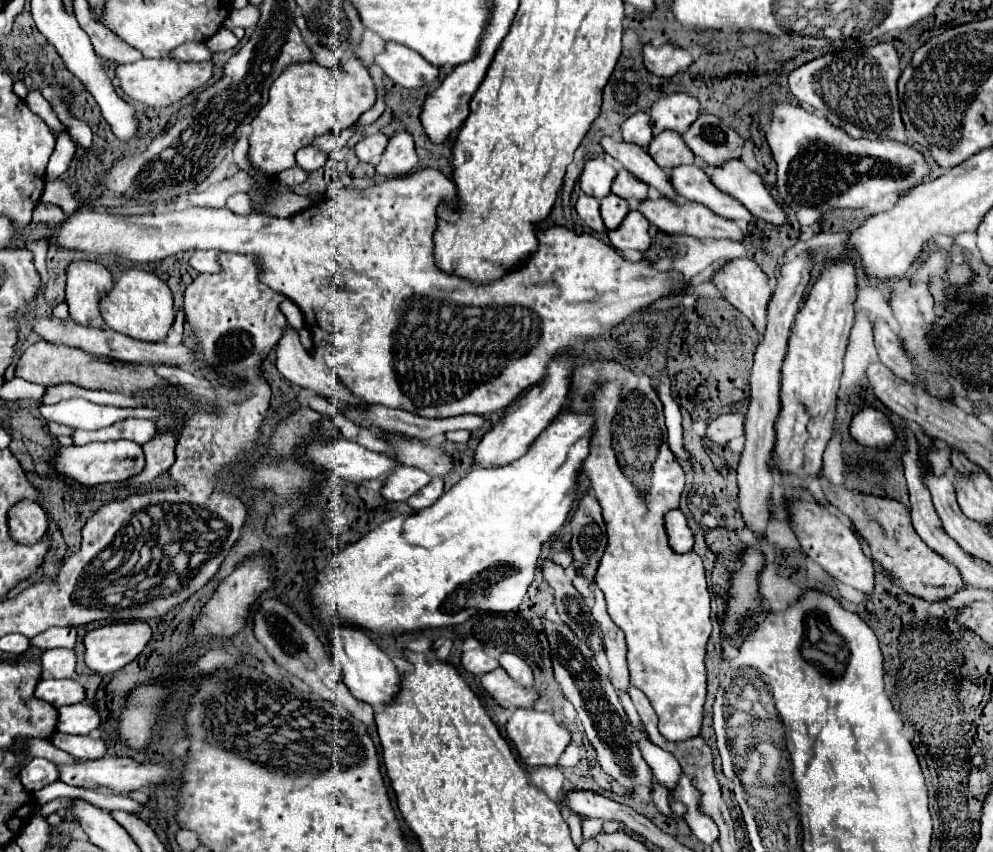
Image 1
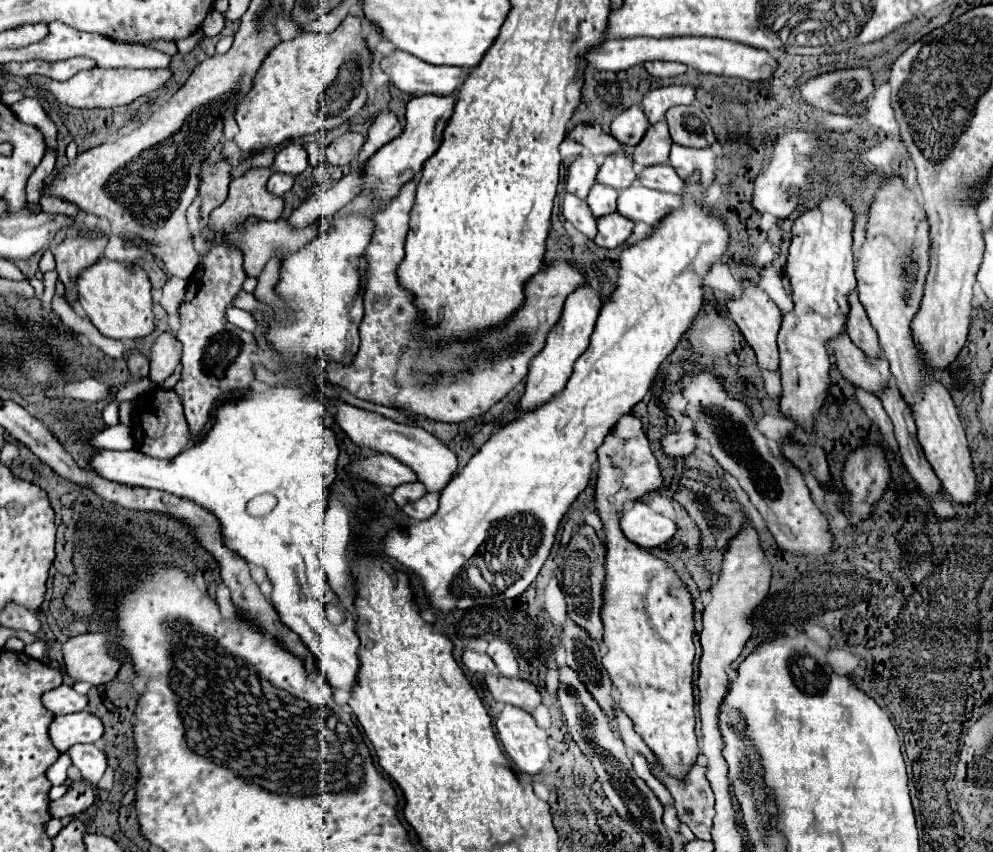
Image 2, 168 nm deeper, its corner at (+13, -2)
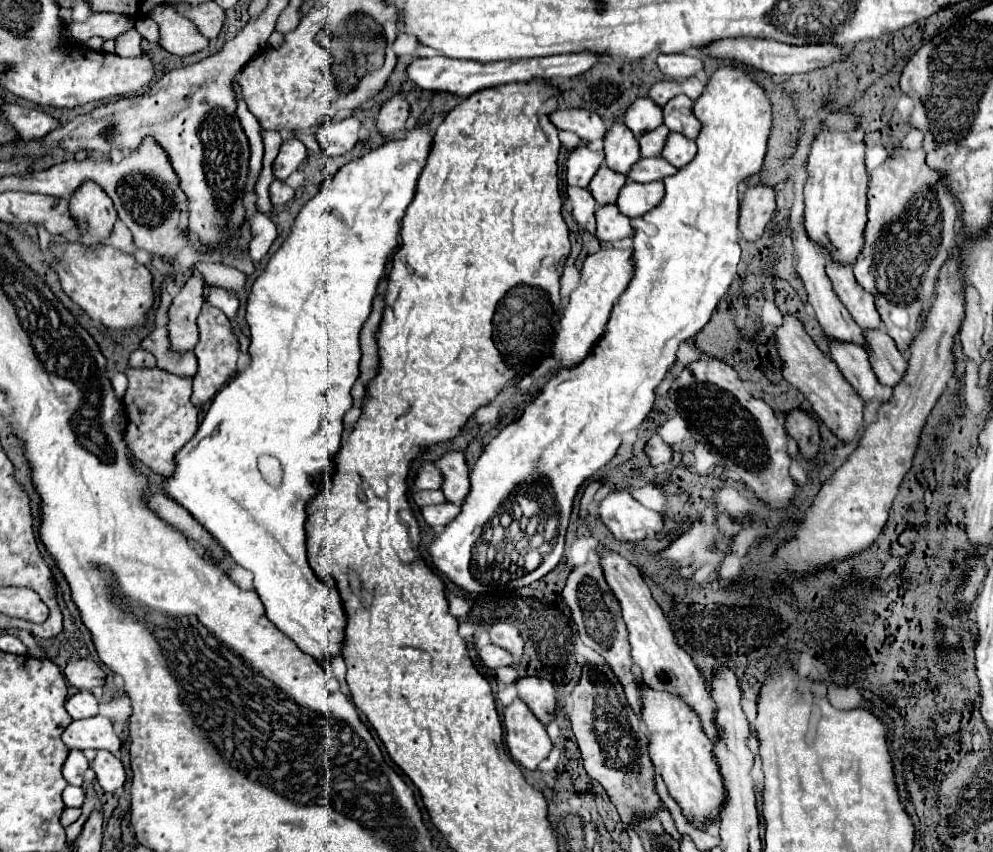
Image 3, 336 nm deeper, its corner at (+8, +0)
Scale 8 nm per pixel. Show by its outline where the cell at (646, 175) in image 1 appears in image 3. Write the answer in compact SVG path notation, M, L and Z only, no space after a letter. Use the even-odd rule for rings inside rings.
M556 109L550 113L550 121L558 127L558 129L566 129L576 133L582 141L592 141L592 139L602 139L606 135L606 125L602 123L602 119L598 119L598 115L594 115L594 111L586 111L586 109Z

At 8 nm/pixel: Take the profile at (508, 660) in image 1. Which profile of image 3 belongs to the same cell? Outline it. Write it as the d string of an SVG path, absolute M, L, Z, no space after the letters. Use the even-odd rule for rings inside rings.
M498 621L490 627L490 639L494 645L500 645L504 649L508 649L516 659L522 655L522 647L524 647L524 641L520 637L520 631L506 623L506 621Z

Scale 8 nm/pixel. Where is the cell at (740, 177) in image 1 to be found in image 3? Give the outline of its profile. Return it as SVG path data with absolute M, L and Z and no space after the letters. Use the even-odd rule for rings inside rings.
M670 133L668 139L666 139L666 147L664 147L662 155L676 169L680 169L686 163L690 163L690 159L694 159L694 155L696 155L696 143L692 139L686 139L684 135Z

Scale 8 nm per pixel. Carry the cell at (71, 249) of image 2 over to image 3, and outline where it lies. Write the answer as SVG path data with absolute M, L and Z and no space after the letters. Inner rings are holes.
M82 183L82 187L78 187L78 191L74 191L74 195L70 197L70 213L82 223L84 231L78 235L78 241L82 241L84 245L104 243L104 239L110 235L110 231L114 227L114 221L118 219L112 199L96 183Z

